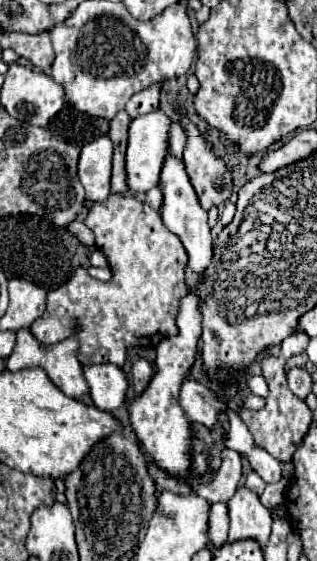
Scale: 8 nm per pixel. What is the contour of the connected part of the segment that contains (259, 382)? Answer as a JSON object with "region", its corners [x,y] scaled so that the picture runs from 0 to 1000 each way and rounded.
{"region":[[[820,668],[820,672],[789,672],[782,676],[782,690],[789,690],[789,697],[801,701],[801,704],[820,704],[820,708],[839,708],[845,704],[845,679]]]}

